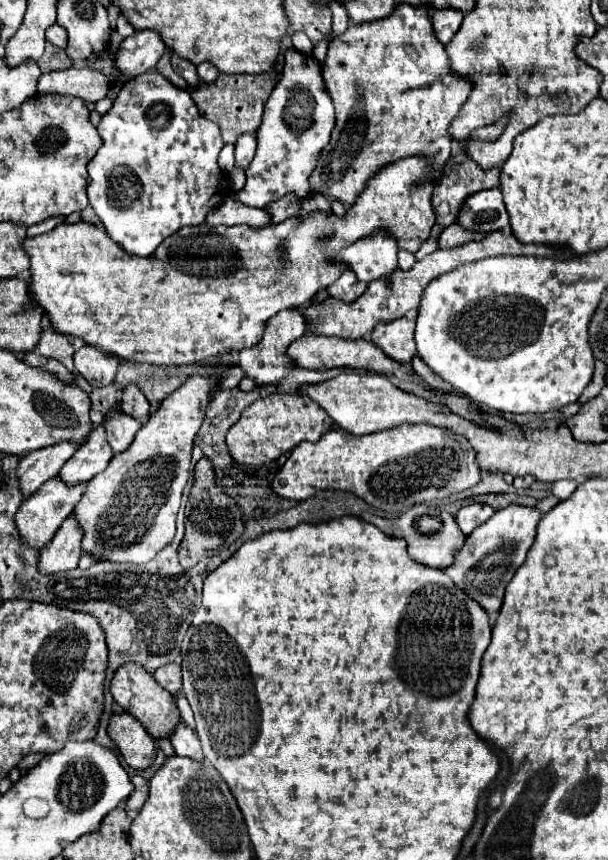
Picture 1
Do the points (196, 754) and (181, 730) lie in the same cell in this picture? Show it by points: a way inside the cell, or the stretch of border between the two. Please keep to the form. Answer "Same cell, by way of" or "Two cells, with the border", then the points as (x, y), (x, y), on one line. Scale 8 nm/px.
Same cell, by way of (193, 748)

